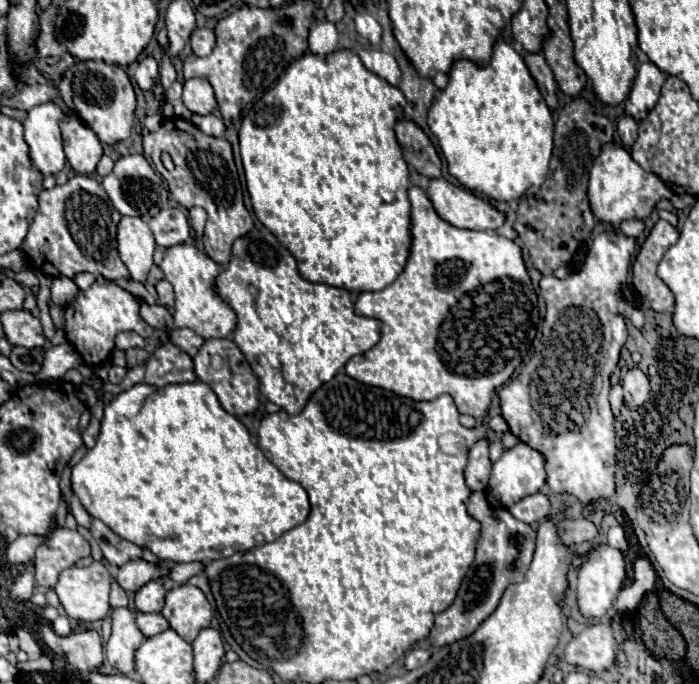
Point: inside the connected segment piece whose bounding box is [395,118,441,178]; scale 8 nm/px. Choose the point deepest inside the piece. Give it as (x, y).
(417, 148)

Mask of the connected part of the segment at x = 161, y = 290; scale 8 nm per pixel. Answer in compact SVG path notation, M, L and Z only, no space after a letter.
M159 280L155 286L157 294L159 294L159 304L173 308L173 286L167 280Z

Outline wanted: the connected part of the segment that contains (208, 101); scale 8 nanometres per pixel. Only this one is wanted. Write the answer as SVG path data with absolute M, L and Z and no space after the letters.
M203 78L187 80L183 84L183 102L193 114L201 114L201 116L211 114L217 108L215 92L213 92L211 84Z

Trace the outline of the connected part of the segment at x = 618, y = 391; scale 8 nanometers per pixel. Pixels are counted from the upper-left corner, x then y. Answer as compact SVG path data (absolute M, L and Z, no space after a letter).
M615 382L615 384L611 386L611 408L613 408L613 414L615 414L615 416L619 414L621 404L623 404L623 388L621 388L619 382Z

